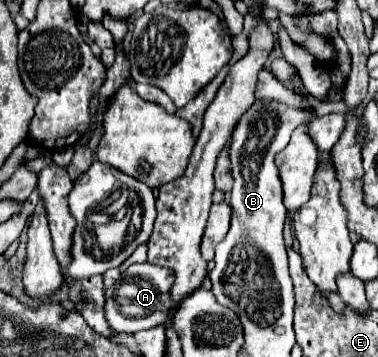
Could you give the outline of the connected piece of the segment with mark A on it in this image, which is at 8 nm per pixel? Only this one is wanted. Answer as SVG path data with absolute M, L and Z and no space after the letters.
M132 264L124 270L116 282L116 286L106 290L106 304L104 304L104 318L112 324L116 332L138 332L160 326L168 318L168 304L170 304L170 286L174 282L174 274L168 268L154 266L154 264Z

